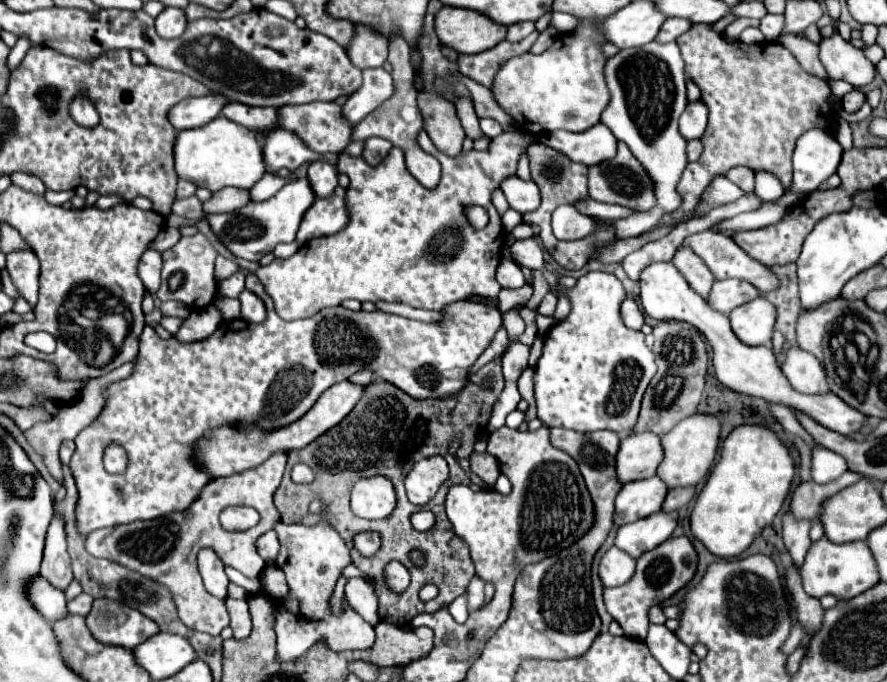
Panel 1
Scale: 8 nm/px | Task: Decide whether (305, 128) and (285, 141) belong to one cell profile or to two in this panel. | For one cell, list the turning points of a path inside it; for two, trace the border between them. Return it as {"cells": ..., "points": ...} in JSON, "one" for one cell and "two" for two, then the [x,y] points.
{"cells":"two","points":[[279,128],[294,131],[305,142],[306,146],[309,146],[314,152],[317,152],[318,154],[332,153],[339,155]]}

